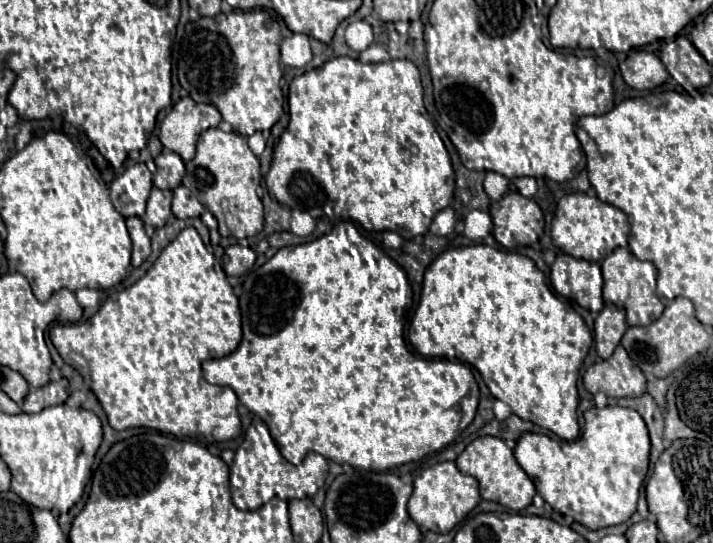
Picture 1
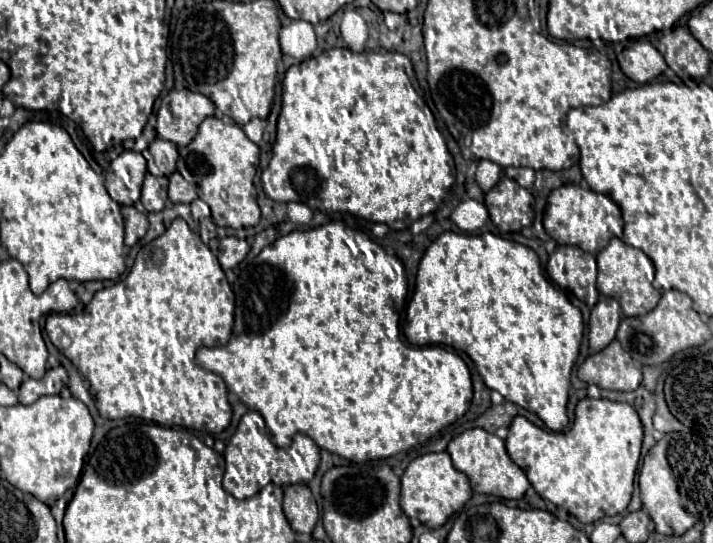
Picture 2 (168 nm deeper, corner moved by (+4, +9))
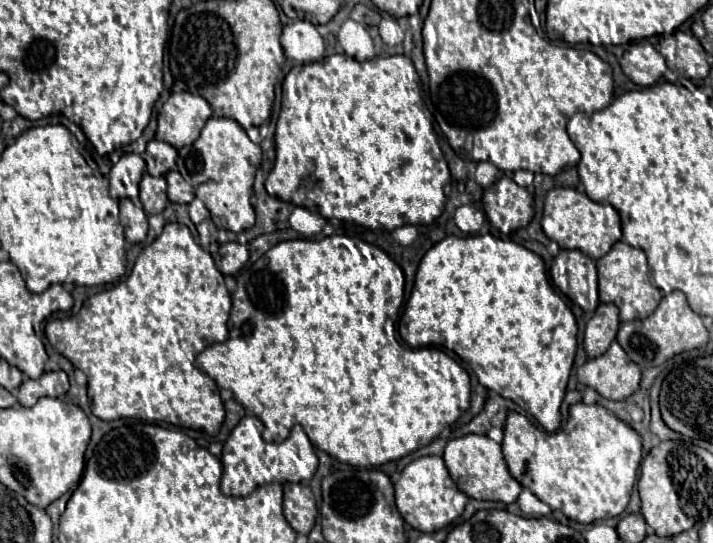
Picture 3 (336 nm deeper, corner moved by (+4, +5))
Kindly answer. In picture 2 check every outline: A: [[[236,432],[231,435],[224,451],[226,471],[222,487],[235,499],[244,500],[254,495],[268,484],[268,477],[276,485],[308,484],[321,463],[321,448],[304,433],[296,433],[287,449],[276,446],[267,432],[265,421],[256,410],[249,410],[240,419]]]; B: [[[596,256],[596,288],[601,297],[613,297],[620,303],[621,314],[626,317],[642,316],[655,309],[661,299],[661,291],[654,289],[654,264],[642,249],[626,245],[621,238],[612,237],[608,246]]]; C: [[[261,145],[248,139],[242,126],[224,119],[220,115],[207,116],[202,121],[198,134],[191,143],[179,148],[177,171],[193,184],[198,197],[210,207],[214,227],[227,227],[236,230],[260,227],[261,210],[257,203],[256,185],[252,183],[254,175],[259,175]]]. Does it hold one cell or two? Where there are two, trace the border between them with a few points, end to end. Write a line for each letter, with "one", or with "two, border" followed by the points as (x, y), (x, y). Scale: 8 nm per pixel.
A: one
B: one
C: one

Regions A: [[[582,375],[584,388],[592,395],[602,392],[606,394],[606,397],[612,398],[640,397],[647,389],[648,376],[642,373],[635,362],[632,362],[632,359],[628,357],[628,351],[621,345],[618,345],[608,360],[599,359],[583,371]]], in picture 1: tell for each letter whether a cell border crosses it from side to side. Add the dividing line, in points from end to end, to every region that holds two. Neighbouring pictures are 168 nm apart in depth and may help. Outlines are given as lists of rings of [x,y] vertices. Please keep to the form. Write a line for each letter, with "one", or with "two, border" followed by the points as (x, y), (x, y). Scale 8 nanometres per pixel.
A: one

